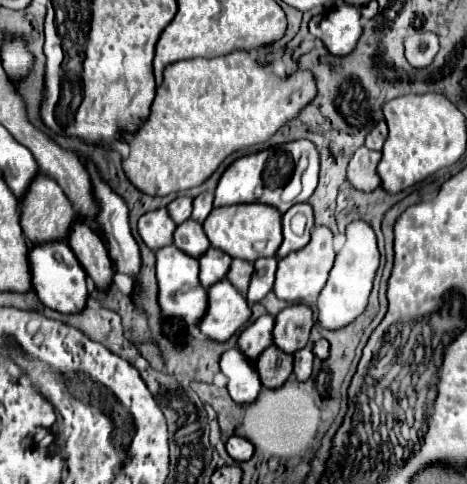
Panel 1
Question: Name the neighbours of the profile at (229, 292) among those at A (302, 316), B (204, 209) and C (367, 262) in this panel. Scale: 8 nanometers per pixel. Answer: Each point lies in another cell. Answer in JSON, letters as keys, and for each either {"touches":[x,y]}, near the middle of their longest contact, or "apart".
{"A":"apart","B":"apart","C":"apart"}

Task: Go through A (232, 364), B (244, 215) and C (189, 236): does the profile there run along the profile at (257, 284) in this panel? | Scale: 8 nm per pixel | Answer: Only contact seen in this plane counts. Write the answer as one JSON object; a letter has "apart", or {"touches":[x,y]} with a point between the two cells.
{"A":"apart","B":{"touches":[263,257]},"C":"apart"}

